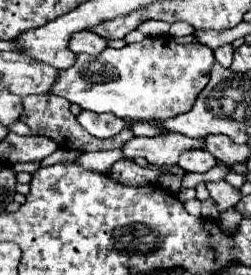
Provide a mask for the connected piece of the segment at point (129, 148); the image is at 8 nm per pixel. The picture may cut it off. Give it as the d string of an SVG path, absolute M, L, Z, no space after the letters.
M166 134L166 136L156 136L156 138L132 138L122 146L122 154L128 160L134 160L138 156L146 158L148 164L154 166L170 166L178 162L180 152L188 148L204 148L202 138L188 138L182 134Z

